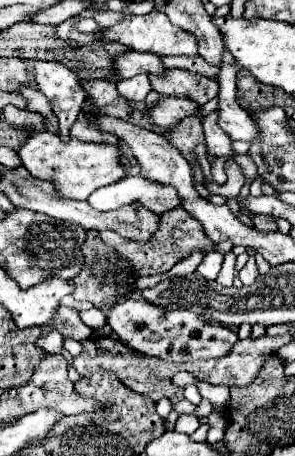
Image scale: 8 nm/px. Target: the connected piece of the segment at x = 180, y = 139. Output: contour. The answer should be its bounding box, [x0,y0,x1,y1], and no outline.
[165,117,205,165]

